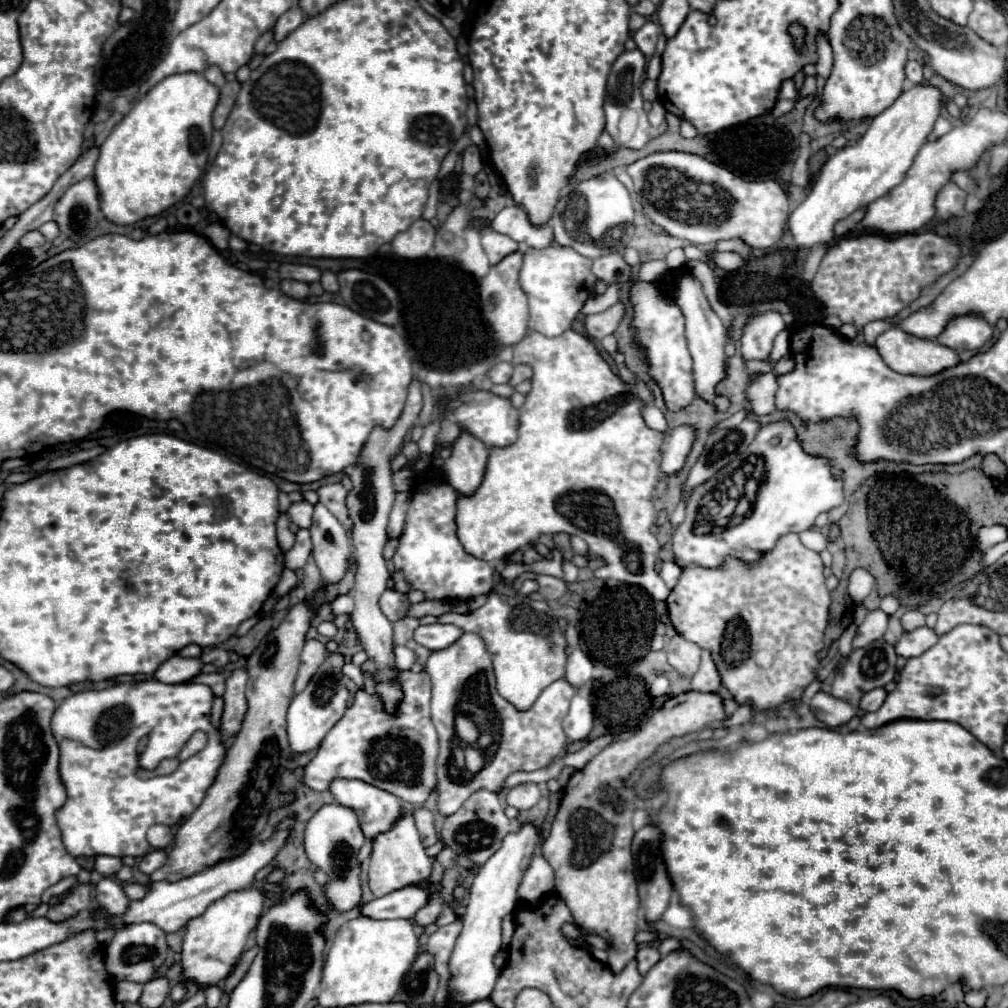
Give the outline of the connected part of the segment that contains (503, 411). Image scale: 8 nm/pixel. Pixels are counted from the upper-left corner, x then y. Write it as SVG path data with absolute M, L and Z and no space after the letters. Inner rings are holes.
M463 390L459 396L463 400L463 406L453 410L443 420L443 428L441 428L439 436L437 436L437 442L443 444L441 456L449 454L449 446L457 438L461 428L467 428L469 432L473 432L487 448L491 448L491 446L507 446L507 444L513 444L517 440L517 416L519 414L517 414L517 408L513 408L509 400L493 396L491 392L485 392L485 390L481 390L481 392Z

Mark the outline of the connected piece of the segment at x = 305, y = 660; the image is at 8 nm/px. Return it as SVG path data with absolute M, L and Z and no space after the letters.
M307 640L301 652L301 666L299 666L299 674L295 680L295 692L301 692L309 680L313 678L313 674L317 672L317 668L325 662L327 650L325 644L319 640Z

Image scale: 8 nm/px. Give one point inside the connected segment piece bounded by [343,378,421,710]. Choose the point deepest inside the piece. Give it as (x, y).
(369, 501)

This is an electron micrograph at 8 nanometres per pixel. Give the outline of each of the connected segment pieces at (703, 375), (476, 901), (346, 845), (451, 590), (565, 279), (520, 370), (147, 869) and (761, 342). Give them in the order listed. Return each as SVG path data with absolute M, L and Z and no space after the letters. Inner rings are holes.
M685 274L679 280L679 288L677 288L677 304L681 306L683 314L685 314L685 334L687 334L687 344L689 344L689 352L693 356L693 372L695 372L695 392L699 398L703 398L705 402L713 404L717 412L725 412L729 408L729 396L719 394L717 386L719 382L723 382L727 378L727 366L729 366L729 358L725 354L725 344L727 344L727 332L723 322L719 320L719 316L711 310L703 286L701 282L693 276L693 274Z
M525 820L517 832L509 832L509 836L505 836L503 846L477 872L471 886L467 912L463 914L463 932L457 938L449 962L451 1000L457 1006L469 1006L471 1002L483 1000L493 992L493 984L499 976L499 970L495 968L495 956L501 950L501 922L517 906L517 888L521 884L521 876L525 876L525 868L529 868L539 844L539 828Z
M323 804L307 822L305 828L305 852L307 858L329 874L331 882L325 886L329 902L337 910L349 910L361 904L361 886L359 886L359 866L357 866L357 852L365 842L365 836L359 828L357 814L343 804Z
M443 482L431 486L431 492L413 496L407 510L403 534L399 538L399 548L393 556L393 566L405 572L413 588L423 590L429 600L467 600L477 594L485 594L493 588L493 568L469 556L455 536L455 498L457 492Z
M529 248L523 256L523 268L519 274L519 284L529 298L529 328L543 336L559 336L569 330L585 300L593 294L595 282L597 278L591 272L591 260L577 254L573 248Z
M519 364L519 366L515 366L515 370L513 370L513 376L511 376L511 380L509 380L509 384L511 386L517 386L517 384L521 384L523 380L529 380L531 378L531 368L529 366L525 366L525 364Z
M151 850L149 854L145 854L143 858L141 858L141 862L139 862L139 872L143 872L143 874L151 874L151 872L155 872L157 868L161 868L165 864L165 852L163 850Z
M767 310L759 316L753 316L741 334L741 354L745 360L767 360L773 338L785 328L785 322L779 312Z

